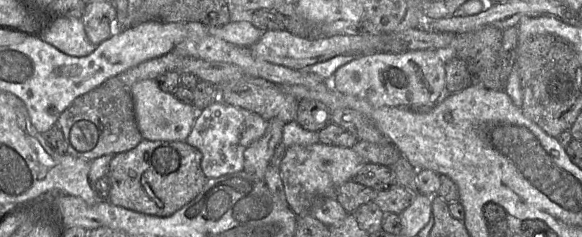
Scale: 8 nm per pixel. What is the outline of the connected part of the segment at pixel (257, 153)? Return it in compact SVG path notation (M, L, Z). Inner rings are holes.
M277 118L268 121L265 134L245 149L243 170L264 179L276 149L282 144L283 125Z

